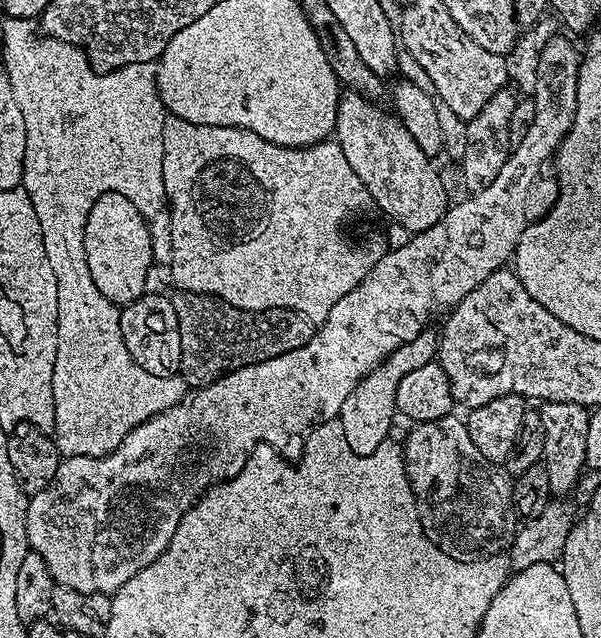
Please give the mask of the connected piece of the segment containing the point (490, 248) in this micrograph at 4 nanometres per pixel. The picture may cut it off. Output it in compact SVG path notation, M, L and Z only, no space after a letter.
M565 34L562 35L552 36L538 51L538 64L534 67L534 92L532 92L532 98L536 105L536 117L532 117L532 125L528 125L528 133L524 133L524 141L513 144L508 161L504 161L500 173L496 173L496 178L488 181L488 185L484 189L467 194L468 197L463 203L456 204L455 202L448 206L446 212L434 225L411 234L408 238L410 240L407 243L400 244L395 251L390 251L387 255L386 252L379 254L378 260L374 262L369 273L356 285L356 289L352 289L352 293L344 293L344 297L340 297L340 301L336 301L336 305L332 305L332 313L328 313L325 321L315 330L313 337L308 341L308 345L297 347L291 352L284 353L283 356L274 357L268 361L260 361L256 365L248 365L244 369L236 369L225 375L223 379L217 379L214 383L210 383L207 387L197 388L193 394L177 403L172 409L162 411L159 415L153 415L148 421L136 425L136 429L132 429L126 434L124 441L112 453L100 457L66 455L59 462L54 480L48 485L44 485L44 489L40 489L36 494L29 496L26 504L26 528L28 529L30 549L40 553L40 557L44 557L44 565L48 565L48 573L52 573L57 586L76 589L76 593L100 593L101 595L113 596L114 592L120 589L120 585L124 585L124 581L132 581L132 577L136 577L136 573L140 573L140 569L152 565L152 561L156 561L156 557L160 557L160 553L164 553L164 549L168 549L168 545L172 541L180 521L186 516L186 512L211 487L217 487L218 484L225 483L227 479L235 479L242 472L247 454L254 452L259 443L281 441L284 437L293 432L298 432L300 429L309 432L311 429L319 427L321 423L327 423L330 419L337 419L344 401L348 401L348 393L352 393L352 389L356 389L356 385L366 374L379 367L382 361L387 359L393 351L400 349L400 345L412 341L427 330L429 323L426 322L437 311L443 310L442 312L445 312L447 309L453 309L490 274L505 268L513 260L514 250L518 247L524 229L528 229L531 223L535 223L536 220L549 213L554 205L556 198L555 180L553 178L538 178L542 175L542 166L545 163L547 166L557 155L558 147L564 141L566 134L569 133L576 115L576 85L578 84L580 51L579 48L574 48L565 39L565 37L567 38Z

